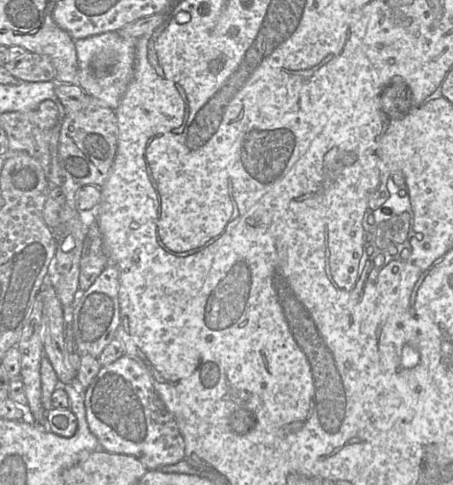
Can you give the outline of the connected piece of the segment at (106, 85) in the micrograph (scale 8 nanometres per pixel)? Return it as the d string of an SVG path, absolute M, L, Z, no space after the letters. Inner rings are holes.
M116 31L74 40L78 60L78 84L87 95L99 99L113 110L117 109L134 75L137 41L138 39L135 38L122 37ZM103 49L111 49L114 52L115 64L109 75L100 78L92 71L90 59L96 52Z

